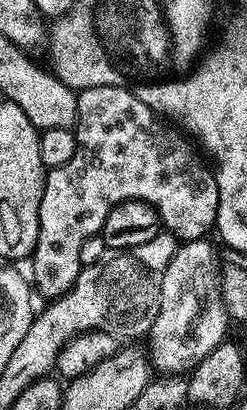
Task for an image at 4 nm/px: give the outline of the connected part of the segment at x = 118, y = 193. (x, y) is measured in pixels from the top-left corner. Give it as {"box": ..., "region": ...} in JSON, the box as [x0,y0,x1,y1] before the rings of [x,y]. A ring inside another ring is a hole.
{"box":[30,85,218,300],"region":[[[127,85],[122,86],[103,86],[102,88],[86,88],[79,91],[76,95],[76,103],[78,104],[78,112],[76,113],[76,147],[74,148],[74,156],[70,156],[70,160],[66,160],[66,164],[62,164],[58,168],[48,170],[44,180],[44,191],[42,192],[42,204],[40,205],[40,231],[38,232],[38,240],[36,247],[33,248],[30,255],[30,263],[32,262],[32,274],[30,273],[30,282],[34,287],[37,295],[45,294],[45,299],[51,300],[60,298],[68,289],[78,280],[82,269],[80,264],[80,253],[82,252],[82,244],[86,244],[88,238],[97,237],[102,228],[102,224],[106,220],[106,216],[113,208],[123,202],[145,202],[151,206],[156,214],[160,217],[160,226],[167,233],[173,234],[181,243],[193,242],[195,238],[203,238],[209,231],[215,227],[216,217],[218,216],[218,184],[216,183],[215,173],[211,169],[208,170],[200,163],[200,158],[194,151],[188,147],[189,139],[187,137],[179,138],[175,134],[175,129],[167,130],[163,126],[165,123],[156,115],[153,110],[146,104],[142,104],[142,100],[138,100],[138,96],[129,89]]]}

